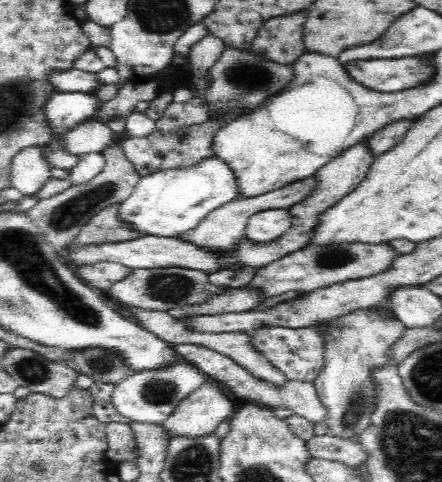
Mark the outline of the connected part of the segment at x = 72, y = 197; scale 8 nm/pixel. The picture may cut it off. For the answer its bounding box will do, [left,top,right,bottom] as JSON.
[25,132,140,253]

